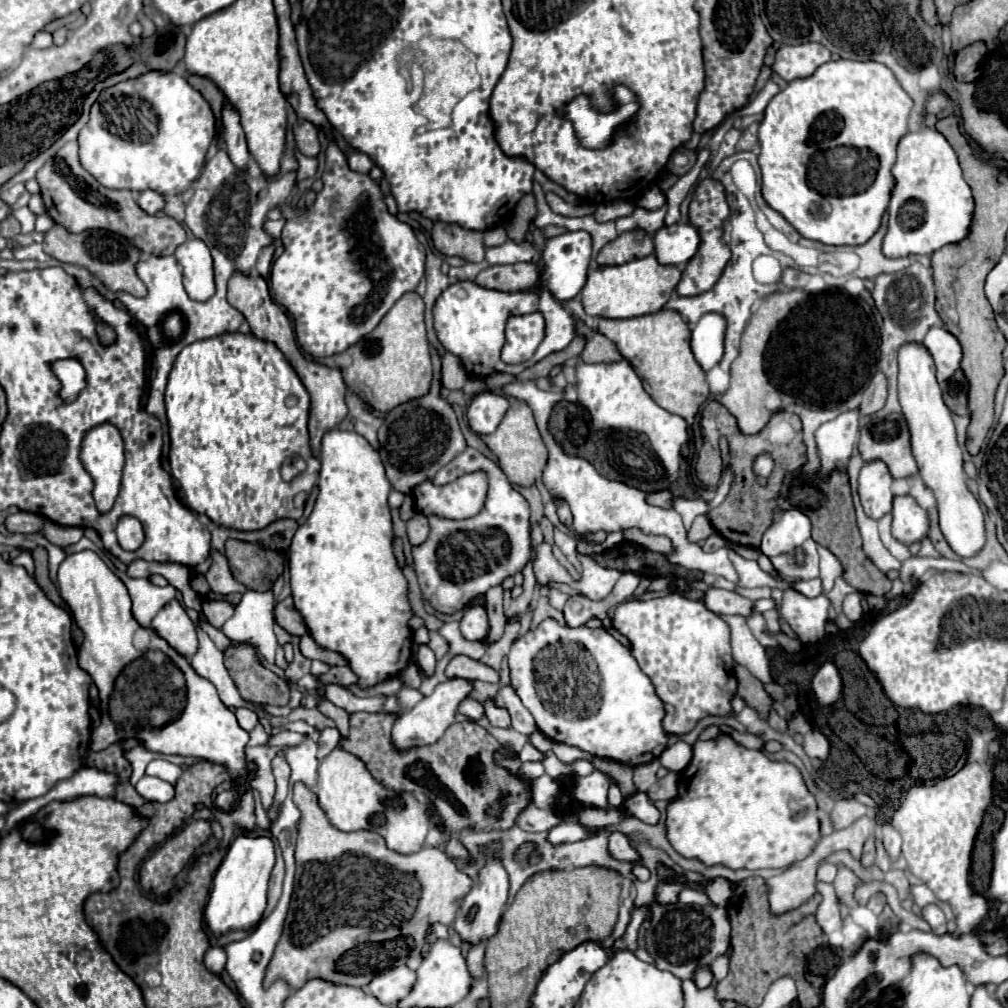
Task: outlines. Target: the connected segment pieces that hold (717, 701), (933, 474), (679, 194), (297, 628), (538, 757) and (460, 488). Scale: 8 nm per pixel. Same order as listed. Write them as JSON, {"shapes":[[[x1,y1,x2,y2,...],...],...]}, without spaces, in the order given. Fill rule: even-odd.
{"shapes":[[[677,593,665,595,661,599,651,601,625,601,617,607,613,615,613,625,629,637,641,671,651,679,659,699,665,703,665,721,663,729,671,735,689,733,699,719,707,715,729,715,731,713,731,697,737,691,737,679,733,673,733,657,729,647,729,627,727,623,711,613,701,601,693,601,681,597]],[[911,343,899,349,899,401,909,425,919,477,937,499,943,537,959,557,975,557,985,547,985,517,979,501,965,485,967,475,963,471,963,453,957,445,951,411,943,403,933,359,923,345]],[[709,147,701,149,699,155,697,155,697,163,693,165,693,169,691,169,689,173,685,173,685,175,667,191,667,207,669,207,669,211,667,211,667,217,665,217,664,220,665,225,671,226,681,221,681,201,685,199,685,195,687,195,687,193,691,191,691,187,695,185,695,181,697,181,701,169,703,169,705,163,709,161,709,155,711,155,711,149,709,149]],[[287,597,285,601,279,601,277,607,274,608,274,614,277,623,279,623,289,635,303,637,303,635,307,633,307,627,305,627,305,623,301,621,299,613,295,611,291,597]],[[527,742,521,752,518,754,521,762,527,761,542,761,544,755,538,751,534,746]],[[471,473,471,475,459,477,451,483,445,483,445,485,435,485,433,481,427,479,411,491,417,513,421,513,425,517,435,515,441,519,469,519,469,517,479,515,485,505,485,495,487,495,485,473]]]}

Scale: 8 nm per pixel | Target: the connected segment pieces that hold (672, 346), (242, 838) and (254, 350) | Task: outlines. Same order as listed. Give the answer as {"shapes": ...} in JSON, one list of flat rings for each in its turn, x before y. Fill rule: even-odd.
{"shapes":[[[661,309,633,319,599,319,597,331,617,345,617,351,633,365,645,391,657,405,669,413,677,413,689,425,693,423,701,405,709,397,709,385,705,381,705,371,691,353,691,331,679,313]],[[239,835,227,849,227,855,213,879,213,891,205,907,205,921,217,935,229,929,251,929,261,919,267,905,267,883,275,865,273,841,269,837]],[[223,333,187,345,171,369,165,405,171,437,169,465,177,481,177,497,185,507,237,531,257,531,277,519,299,519,303,515,303,507,295,507,295,497,299,493,309,495,321,467,309,447,309,393,273,343,265,343,251,333],[291,455,301,455,307,461,307,469,293,483,285,483,279,469]]]}

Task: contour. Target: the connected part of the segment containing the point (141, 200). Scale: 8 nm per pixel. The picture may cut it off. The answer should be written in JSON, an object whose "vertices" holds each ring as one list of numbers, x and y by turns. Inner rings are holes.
{"vertices":[[155,191,139,193,137,203,139,203,139,207,141,207,145,213,149,213,149,215,157,215,157,213,161,213,163,207,165,207,163,195,159,195,159,193,155,193]]}

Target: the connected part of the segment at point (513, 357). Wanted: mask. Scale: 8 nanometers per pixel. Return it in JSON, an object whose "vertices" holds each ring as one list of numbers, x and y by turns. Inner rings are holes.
{"vertices":[[541,313,511,317,507,323,507,343,503,347,501,359,513,365,529,361,543,337,545,333]]}

